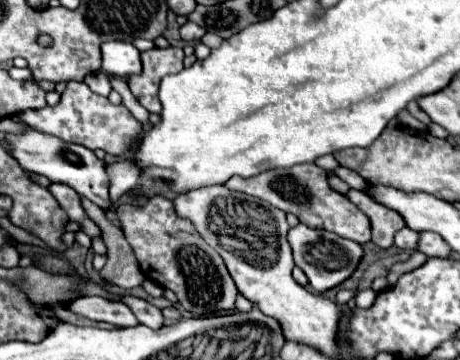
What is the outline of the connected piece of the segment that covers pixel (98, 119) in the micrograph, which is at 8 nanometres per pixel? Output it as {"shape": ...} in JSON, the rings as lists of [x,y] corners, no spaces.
{"shape":[[[77,81],[67,83],[67,89],[61,93],[61,101],[55,107],[25,111],[19,113],[19,117],[23,123],[41,133],[53,135],[67,143],[79,143],[91,151],[103,149],[109,155],[127,153],[143,131],[143,125],[123,105],[111,105],[107,97],[93,93],[85,83]]]}

